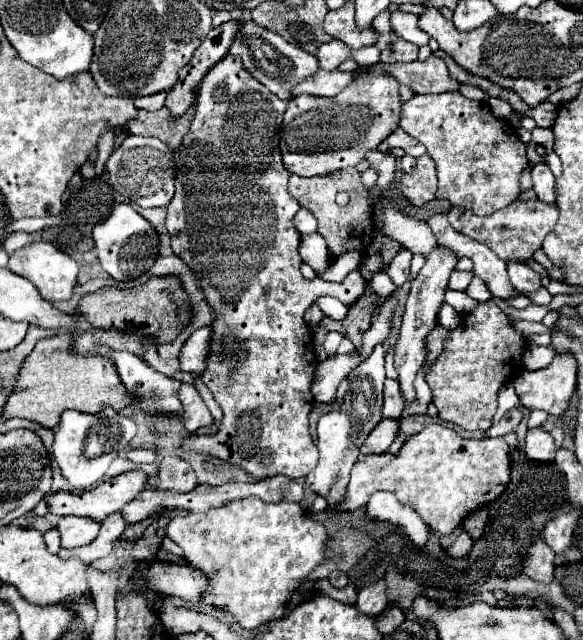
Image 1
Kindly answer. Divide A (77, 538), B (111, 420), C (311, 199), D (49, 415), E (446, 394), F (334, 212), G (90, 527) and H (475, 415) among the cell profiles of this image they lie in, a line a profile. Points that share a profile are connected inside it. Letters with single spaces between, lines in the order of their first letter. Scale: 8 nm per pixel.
A G
B
C F
D
E H

